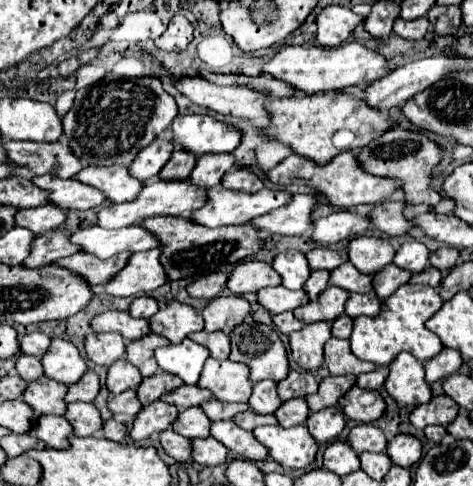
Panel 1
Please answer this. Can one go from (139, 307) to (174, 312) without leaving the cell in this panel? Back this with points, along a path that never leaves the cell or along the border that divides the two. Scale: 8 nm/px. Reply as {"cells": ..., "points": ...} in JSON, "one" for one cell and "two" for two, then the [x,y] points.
{"cells":"two","points":[[147,319],[151,318],[154,314],[156,314],[160,306]]}

